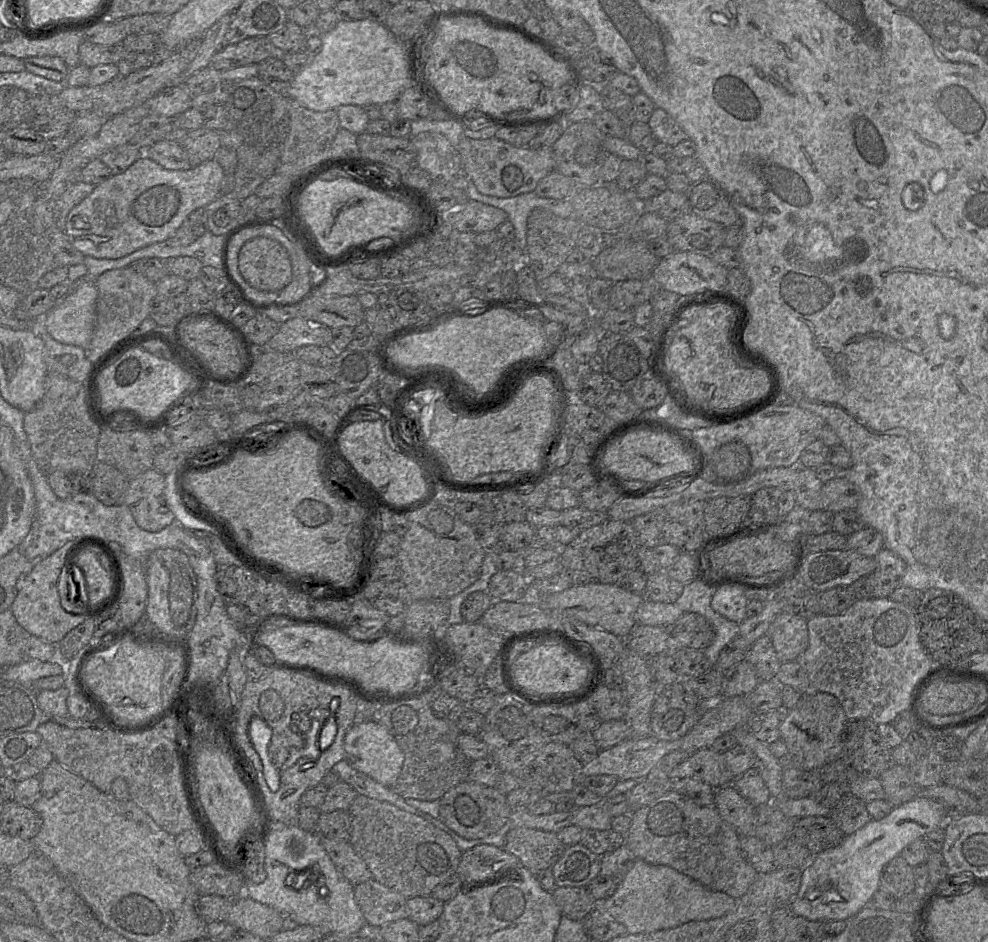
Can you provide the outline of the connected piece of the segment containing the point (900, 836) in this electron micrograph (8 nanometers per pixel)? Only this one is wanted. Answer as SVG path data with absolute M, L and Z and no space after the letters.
M916 796L908 802L894 806L892 811L880 820L871 819L857 831L845 835L838 846L813 856L809 863L803 867L799 891L790 903L792 911L796 915L812 921L850 921L870 904L873 895L879 889L880 875L884 866L900 855L907 845L923 838L932 830L943 827L947 820L946 808L941 803L924 796Z

